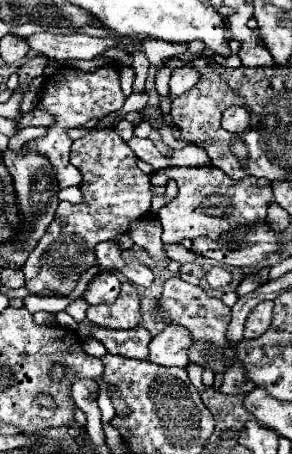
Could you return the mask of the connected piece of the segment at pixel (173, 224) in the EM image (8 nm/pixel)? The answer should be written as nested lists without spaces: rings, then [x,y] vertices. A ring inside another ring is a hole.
[[[189,166],[189,168],[167,168],[151,176],[151,184],[165,186],[169,180],[177,182],[177,196],[161,208],[163,242],[179,242],[187,236],[207,236],[219,238],[237,226],[255,226],[259,220],[267,218],[267,208],[275,202],[271,192],[271,182],[263,178],[245,176],[235,182],[213,166]]]

